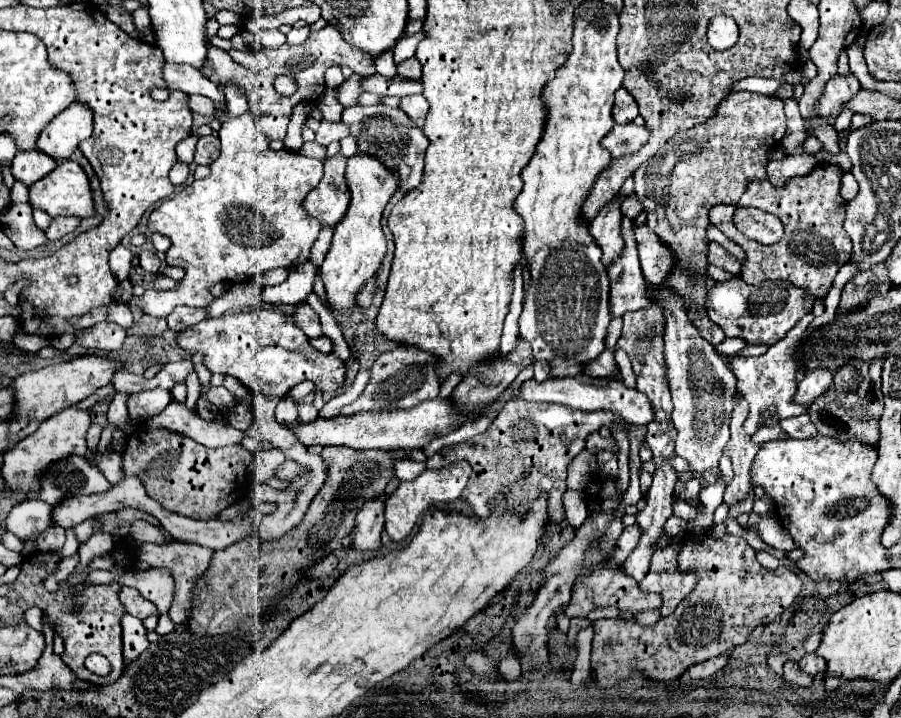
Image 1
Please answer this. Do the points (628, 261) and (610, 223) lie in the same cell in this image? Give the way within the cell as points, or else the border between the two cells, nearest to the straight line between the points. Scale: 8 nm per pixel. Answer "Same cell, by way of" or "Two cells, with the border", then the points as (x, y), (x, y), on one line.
Two cells, with the border (606, 268), (614, 263), (626, 248), (620, 229), (620, 221), (623, 216)

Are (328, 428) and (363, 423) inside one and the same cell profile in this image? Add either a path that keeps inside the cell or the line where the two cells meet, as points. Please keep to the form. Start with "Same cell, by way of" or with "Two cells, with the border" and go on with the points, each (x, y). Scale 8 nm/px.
Same cell, by way of (338, 433)

